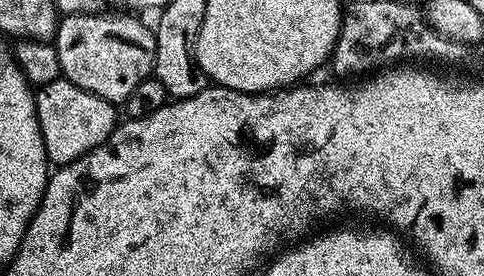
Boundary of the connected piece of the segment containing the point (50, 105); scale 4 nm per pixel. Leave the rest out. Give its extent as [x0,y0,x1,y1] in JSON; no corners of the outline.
[35,79,119,166]

